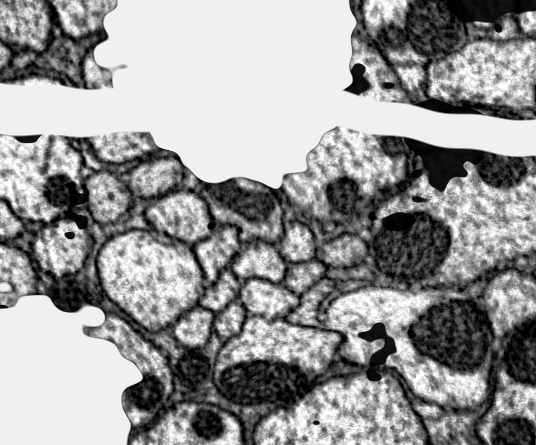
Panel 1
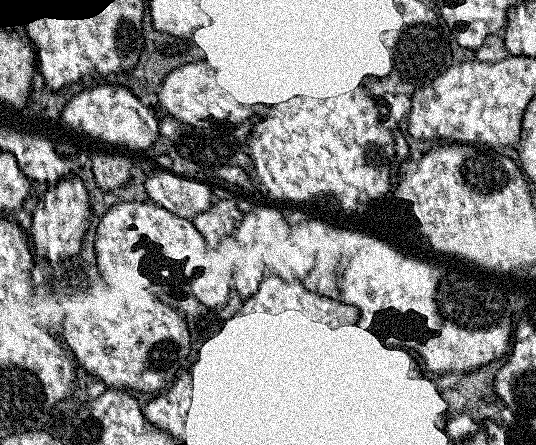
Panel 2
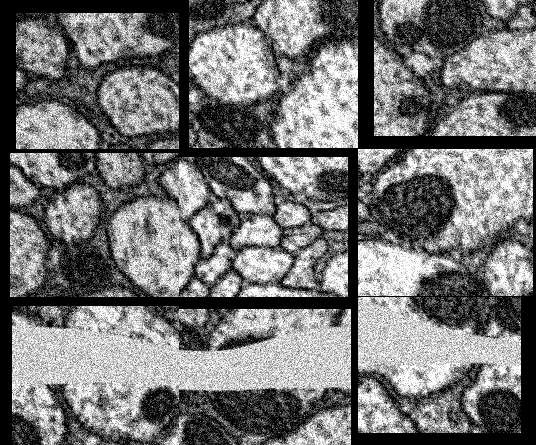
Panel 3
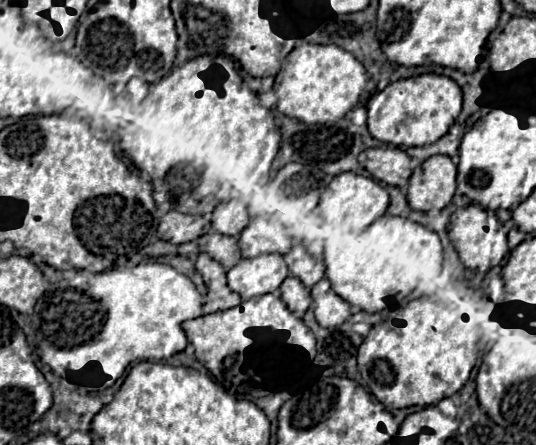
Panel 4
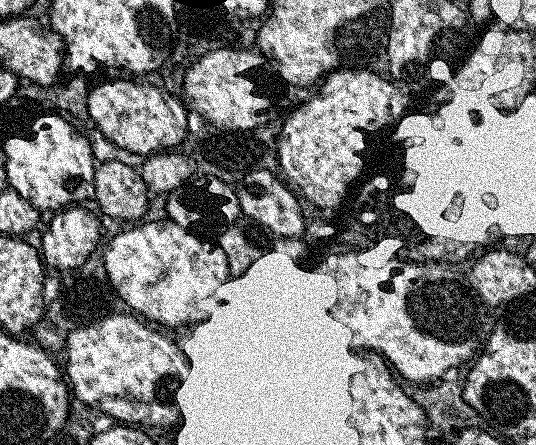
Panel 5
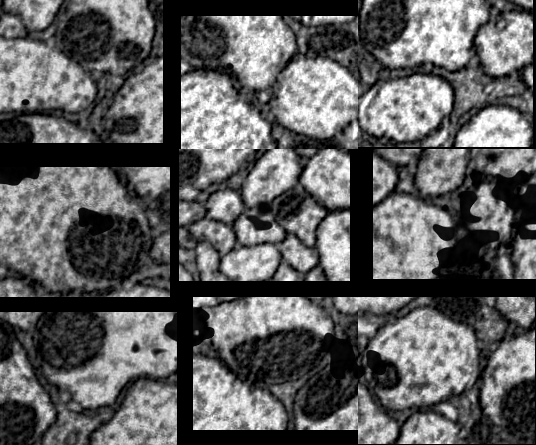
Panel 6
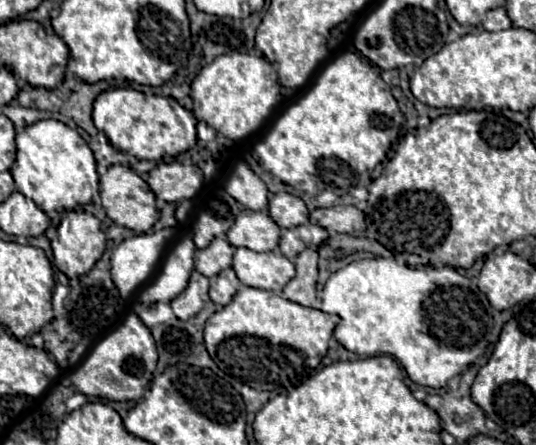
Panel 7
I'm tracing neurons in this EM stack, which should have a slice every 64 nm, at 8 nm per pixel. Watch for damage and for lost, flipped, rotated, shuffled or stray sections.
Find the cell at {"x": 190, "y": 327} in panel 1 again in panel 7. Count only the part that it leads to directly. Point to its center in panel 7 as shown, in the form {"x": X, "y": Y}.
{"x": 190, "y": 305}

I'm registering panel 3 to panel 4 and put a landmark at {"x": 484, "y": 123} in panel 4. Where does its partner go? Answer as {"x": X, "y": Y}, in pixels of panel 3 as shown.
{"x": 73, "y": 117}

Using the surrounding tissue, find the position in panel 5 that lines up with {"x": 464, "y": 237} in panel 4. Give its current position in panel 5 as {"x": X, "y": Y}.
{"x": 84, "y": 240}

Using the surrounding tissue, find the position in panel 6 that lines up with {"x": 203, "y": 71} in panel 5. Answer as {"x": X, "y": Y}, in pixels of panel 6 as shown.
{"x": 344, "y": 80}

